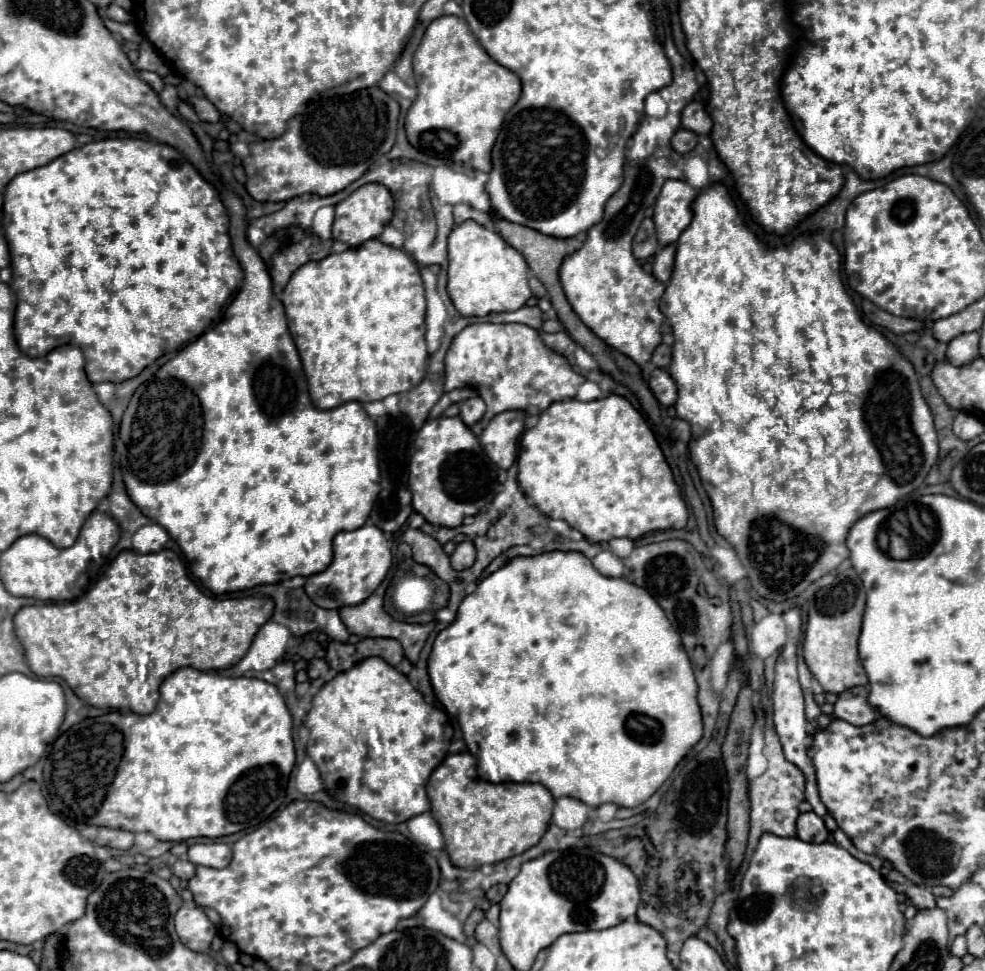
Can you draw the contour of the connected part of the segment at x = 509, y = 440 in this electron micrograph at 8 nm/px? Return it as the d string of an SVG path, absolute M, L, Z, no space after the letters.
M503 411L495 415L481 433L481 447L499 469L509 469L513 465L517 441L525 431L527 417L525 411Z

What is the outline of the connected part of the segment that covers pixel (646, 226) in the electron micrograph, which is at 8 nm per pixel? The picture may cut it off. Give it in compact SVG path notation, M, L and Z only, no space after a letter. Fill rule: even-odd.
M643 219L637 235L633 237L633 255L637 259L647 259L659 249L657 237L655 237L655 225L651 219Z

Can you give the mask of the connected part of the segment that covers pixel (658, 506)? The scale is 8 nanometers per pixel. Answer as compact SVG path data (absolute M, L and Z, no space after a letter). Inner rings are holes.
M609 395L605 399L597 399L597 401L589 401L589 403L583 403L583 401L577 401L577 399L567 399L567 401L557 401L557 403L551 403L541 415L539 415L539 421L535 427L527 429L521 437L521 443L519 443L519 485L523 489L523 493L527 495L529 503L535 505L543 515L547 517L553 517L553 519L563 519L567 521L573 529L581 531L583 537L587 541L593 541L593 543L607 543L609 539L613 537L629 537L629 539L637 539L637 537L643 537L645 533L649 531L667 531L667 529L683 529L687 525L687 505L685 501L681 499L681 493L679 493L679 487L677 483L673 481L673 475L671 475L671 469L659 449L659 442L656 439L656 435L649 429L649 423L646 421L646 417L640 413L625 397L621 395Z

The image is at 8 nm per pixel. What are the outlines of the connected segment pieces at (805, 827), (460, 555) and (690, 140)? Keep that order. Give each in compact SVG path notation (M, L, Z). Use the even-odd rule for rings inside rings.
M813 811L799 815L799 819L797 819L797 837L801 841L823 843L823 841L827 841L827 835L829 835L829 831L827 831L823 819L817 817Z
M465 539L463 543L457 545L457 549L453 551L451 555L451 565L453 569L461 571L461 569L467 569L475 563L475 545L471 539Z
M681 127L681 129L673 135L671 145L673 145L673 149L675 149L677 153L685 155L685 153L689 153L689 151L697 145L697 139L699 139L699 135L697 135L697 133L693 133L693 131L689 131L689 129L683 129L683 127Z

